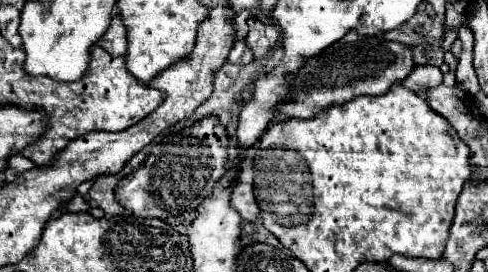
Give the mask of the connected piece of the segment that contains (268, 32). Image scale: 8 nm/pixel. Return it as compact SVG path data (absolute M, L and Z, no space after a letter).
M254 17L248 19L248 27L250 27L250 31L248 31L246 41L248 41L250 49L254 51L254 59L260 59L260 57L268 55L268 51L274 49L274 45L280 39L278 29L274 25L264 23L260 19L254 19Z

